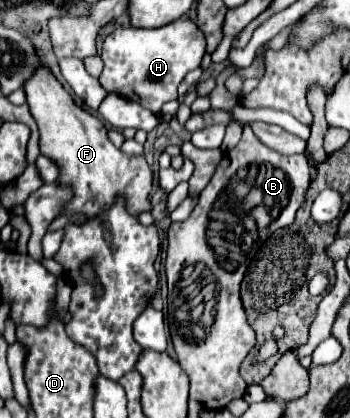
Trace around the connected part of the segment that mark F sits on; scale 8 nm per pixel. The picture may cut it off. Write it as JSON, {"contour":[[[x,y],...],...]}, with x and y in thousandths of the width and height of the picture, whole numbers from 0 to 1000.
{"contour":[[[140,163],[94,177],[94,187],[71,201],[71,220],[83,263],[111,301],[117,368],[174,397],[169,435],[197,440],[214,459],[209,478],[186,498],[186,512],[237,507],[254,522],[271,522],[283,507],[311,498],[340,464],[351,464],[351,474],[363,478],[369,507],[380,517],[397,517],[397,507],[409,502],[431,502],[426,459],[437,426],[409,368],[369,373],[329,354],[306,330],[306,306],[294,287],[226,258]]]}

